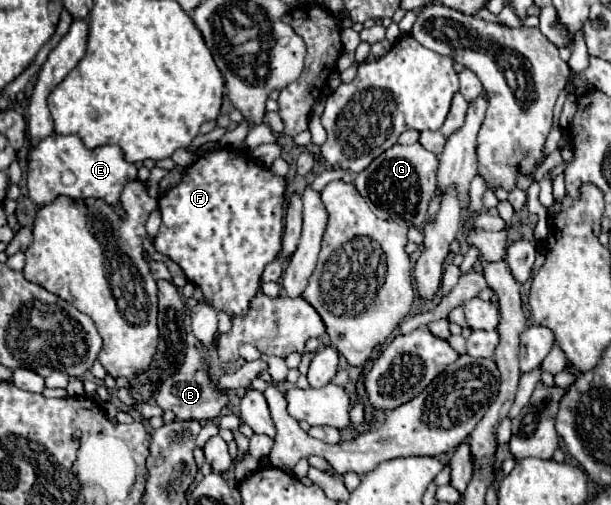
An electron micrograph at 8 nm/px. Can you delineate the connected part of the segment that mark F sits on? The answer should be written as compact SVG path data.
M219 147L201 155L187 167L179 185L167 189L157 201L163 223L155 237L155 249L171 257L187 275L187 281L201 287L205 303L215 311L225 311L229 317L245 317L253 297L259 293L263 267L277 259L283 237L283 203L287 179L259 165L249 155Z

